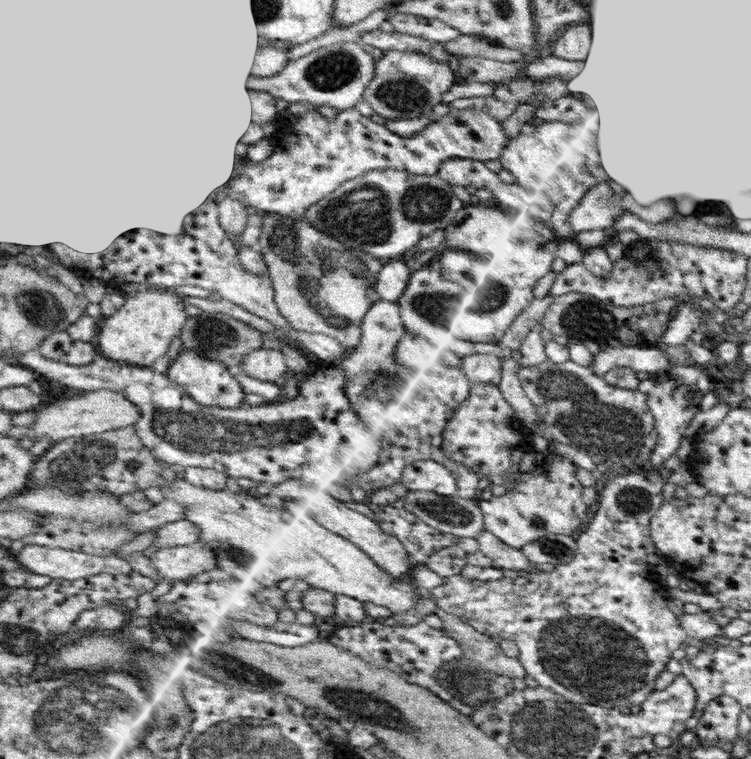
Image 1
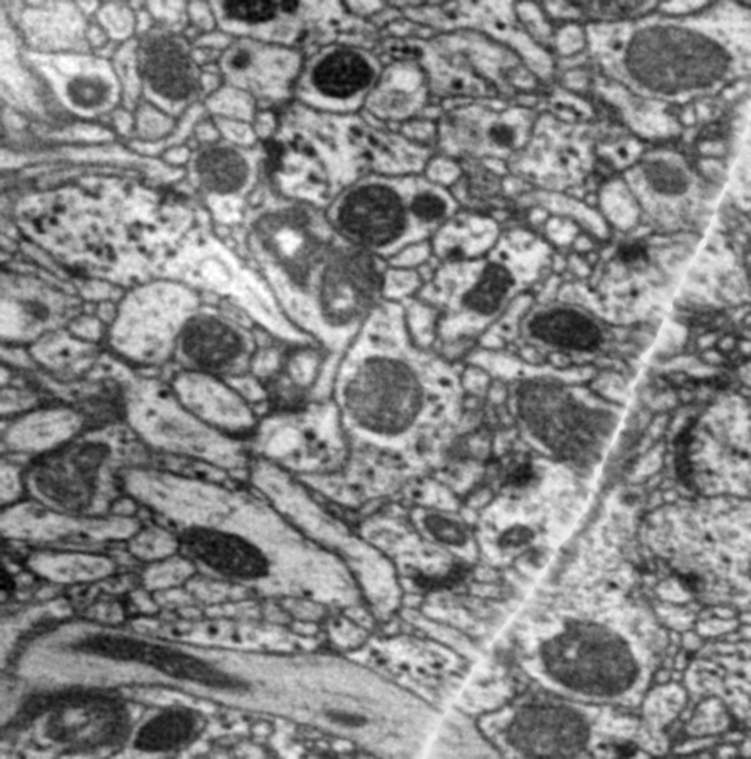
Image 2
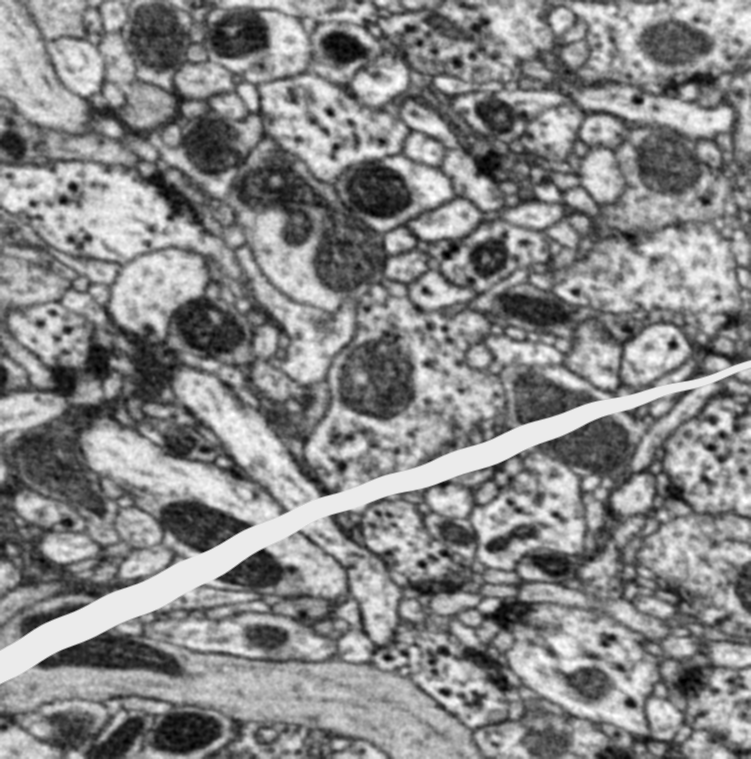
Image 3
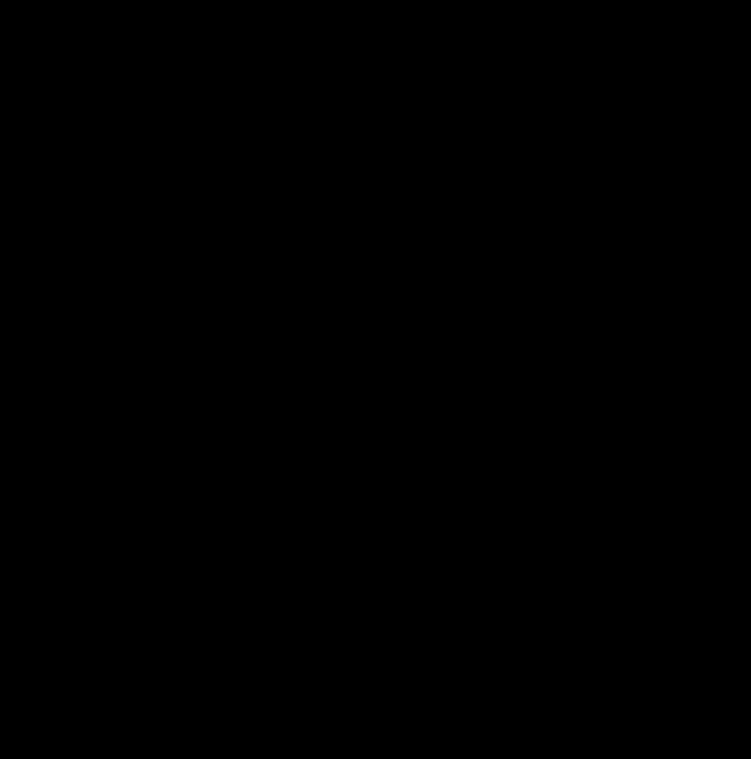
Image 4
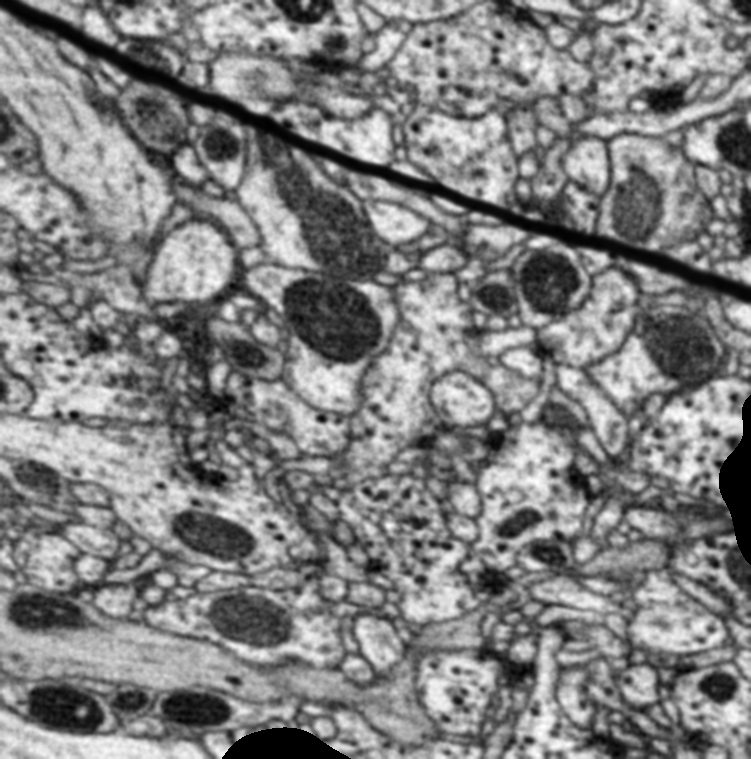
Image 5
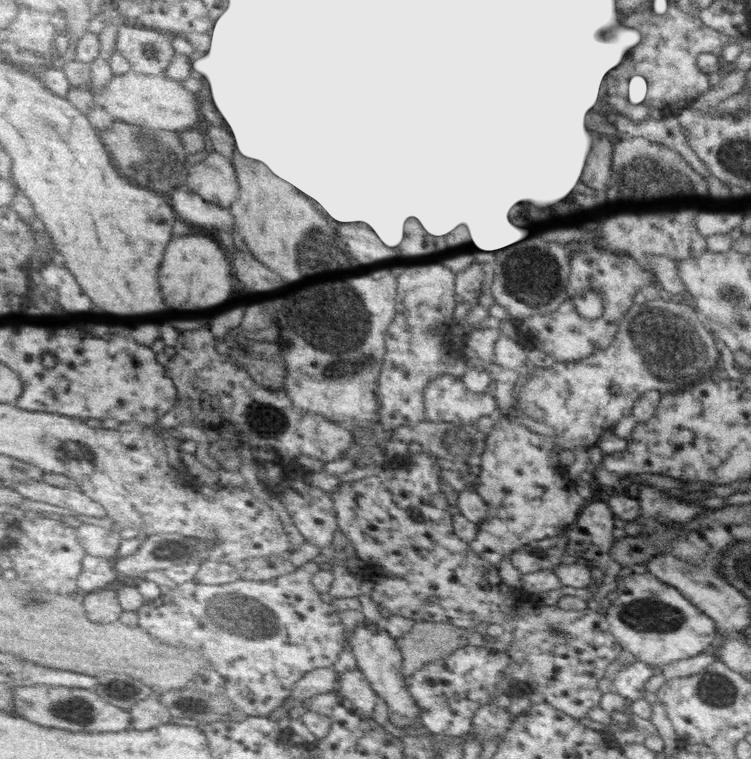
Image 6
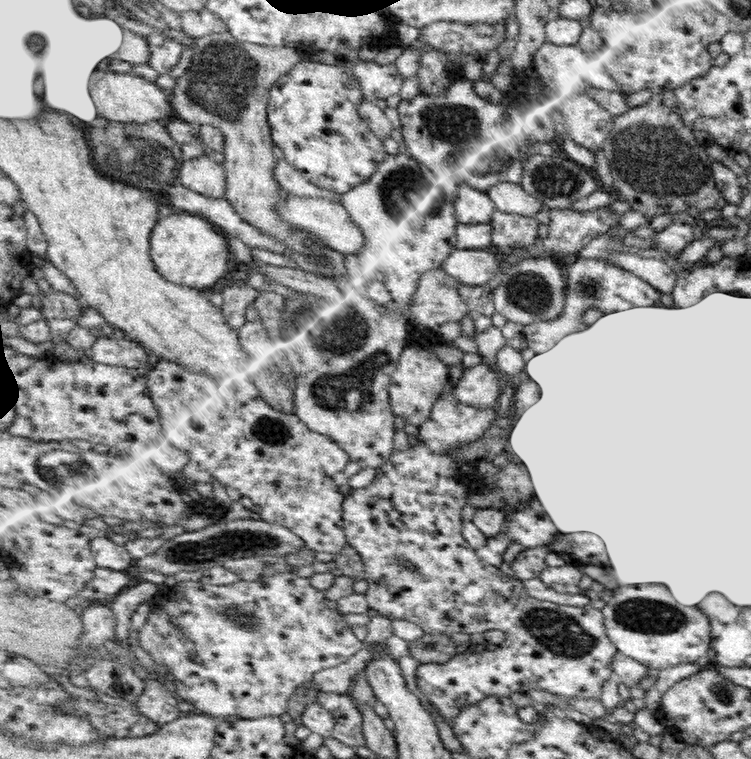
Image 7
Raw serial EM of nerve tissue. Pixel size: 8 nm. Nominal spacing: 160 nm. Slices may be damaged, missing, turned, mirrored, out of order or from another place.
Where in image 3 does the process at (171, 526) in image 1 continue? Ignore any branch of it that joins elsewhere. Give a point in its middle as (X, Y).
(138, 528)

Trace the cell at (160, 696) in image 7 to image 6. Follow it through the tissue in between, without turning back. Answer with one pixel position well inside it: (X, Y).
(151, 712)

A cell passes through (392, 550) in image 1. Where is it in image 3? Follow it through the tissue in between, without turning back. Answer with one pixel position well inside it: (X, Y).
(244, 431)

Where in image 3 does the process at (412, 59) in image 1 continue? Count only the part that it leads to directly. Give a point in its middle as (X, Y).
(390, 75)

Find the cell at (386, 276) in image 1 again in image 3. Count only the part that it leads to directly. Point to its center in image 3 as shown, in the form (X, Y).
(407, 268)

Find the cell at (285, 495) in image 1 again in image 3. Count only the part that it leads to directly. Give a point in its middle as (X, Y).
(403, 396)

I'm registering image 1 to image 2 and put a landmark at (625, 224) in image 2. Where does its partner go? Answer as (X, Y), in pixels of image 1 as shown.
(632, 212)

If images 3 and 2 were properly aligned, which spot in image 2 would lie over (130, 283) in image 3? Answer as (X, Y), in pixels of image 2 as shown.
(134, 305)

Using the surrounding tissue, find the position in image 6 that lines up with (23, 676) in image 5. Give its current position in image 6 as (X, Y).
(21, 673)

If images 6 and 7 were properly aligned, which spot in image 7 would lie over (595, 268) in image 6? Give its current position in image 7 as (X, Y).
(604, 286)

